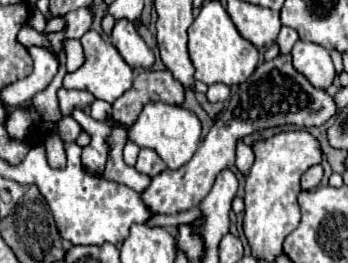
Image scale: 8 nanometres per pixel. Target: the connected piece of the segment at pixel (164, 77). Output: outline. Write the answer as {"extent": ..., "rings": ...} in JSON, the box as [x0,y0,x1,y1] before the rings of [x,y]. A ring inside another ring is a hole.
{"extent":[113,71,183,127],"rings":[[[143,71],[135,75],[133,87],[113,103],[113,119],[129,127],[149,101],[165,101],[179,105],[183,101],[183,87],[169,71]]]}

